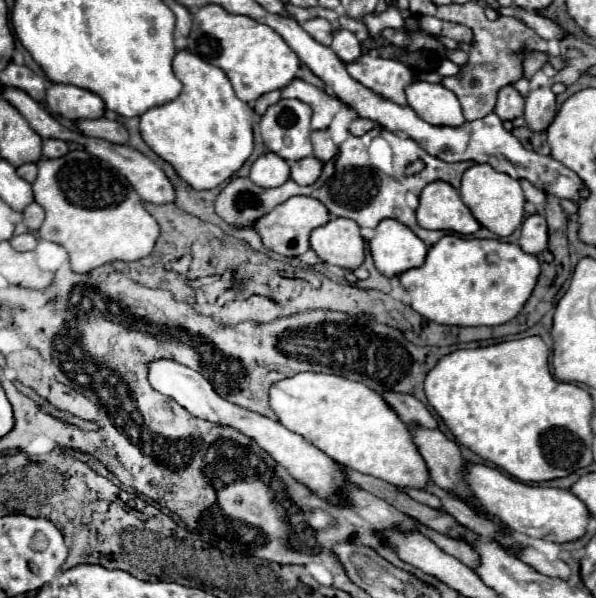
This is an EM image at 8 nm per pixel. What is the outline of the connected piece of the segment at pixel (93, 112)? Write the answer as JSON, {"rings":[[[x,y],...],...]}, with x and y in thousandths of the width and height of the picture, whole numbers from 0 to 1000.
{"rings":[[[86,140],[79,147],[79,177],[89,191],[122,204],[159,201],[176,187],[176,174],[163,157],[119,140]]]}

